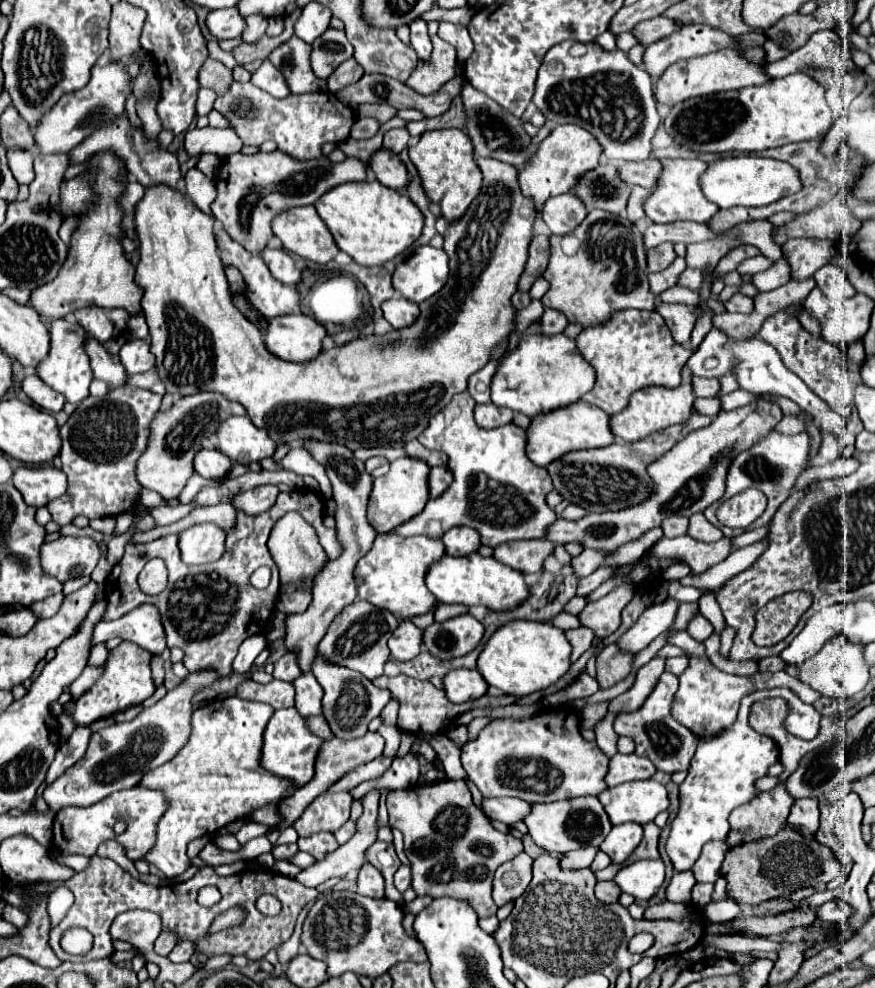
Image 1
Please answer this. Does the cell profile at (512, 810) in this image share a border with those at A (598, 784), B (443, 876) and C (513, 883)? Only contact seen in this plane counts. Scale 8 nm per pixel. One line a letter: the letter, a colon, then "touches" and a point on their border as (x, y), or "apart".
A: touches (507, 796)
B: touches (484, 814)
C: apart

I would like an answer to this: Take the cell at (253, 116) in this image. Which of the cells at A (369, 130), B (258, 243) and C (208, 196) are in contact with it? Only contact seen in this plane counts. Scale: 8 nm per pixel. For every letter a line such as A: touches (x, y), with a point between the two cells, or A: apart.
A: touches (350, 127)
B: touches (296, 158)
C: apart

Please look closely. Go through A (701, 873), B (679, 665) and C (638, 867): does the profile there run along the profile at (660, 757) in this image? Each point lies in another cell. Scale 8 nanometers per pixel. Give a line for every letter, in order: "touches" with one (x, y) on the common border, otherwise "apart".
A: apart
B: touches (671, 672)
C: apart

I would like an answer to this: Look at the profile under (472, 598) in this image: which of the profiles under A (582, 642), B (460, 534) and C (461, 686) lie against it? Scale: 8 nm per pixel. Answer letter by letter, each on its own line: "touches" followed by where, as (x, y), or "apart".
A: apart
B: touches (460, 555)
C: apart

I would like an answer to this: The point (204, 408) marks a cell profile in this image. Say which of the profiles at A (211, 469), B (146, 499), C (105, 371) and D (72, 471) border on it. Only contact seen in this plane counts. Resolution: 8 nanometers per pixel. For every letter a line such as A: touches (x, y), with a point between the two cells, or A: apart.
A: touches (193, 459)
B: touches (156, 493)
C: apart
D: touches (143, 451)

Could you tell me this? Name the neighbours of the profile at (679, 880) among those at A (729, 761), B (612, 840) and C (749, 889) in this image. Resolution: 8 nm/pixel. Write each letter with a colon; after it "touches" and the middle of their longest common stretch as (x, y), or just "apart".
A: touches (681, 871)
B: apart
C: apart

